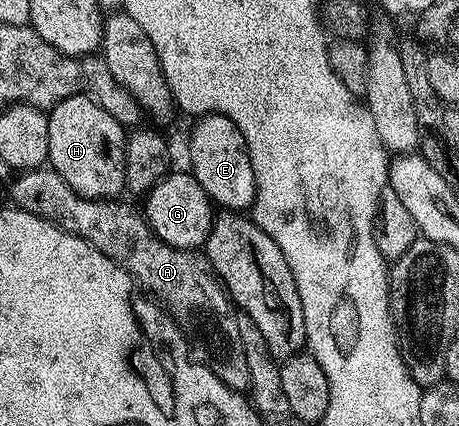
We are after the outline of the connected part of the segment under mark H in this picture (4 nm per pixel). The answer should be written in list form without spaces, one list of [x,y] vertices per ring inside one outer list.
[[[75,95],[51,108],[48,115],[50,149],[48,163],[82,199],[111,200],[124,186],[125,128],[110,113],[86,95]]]

